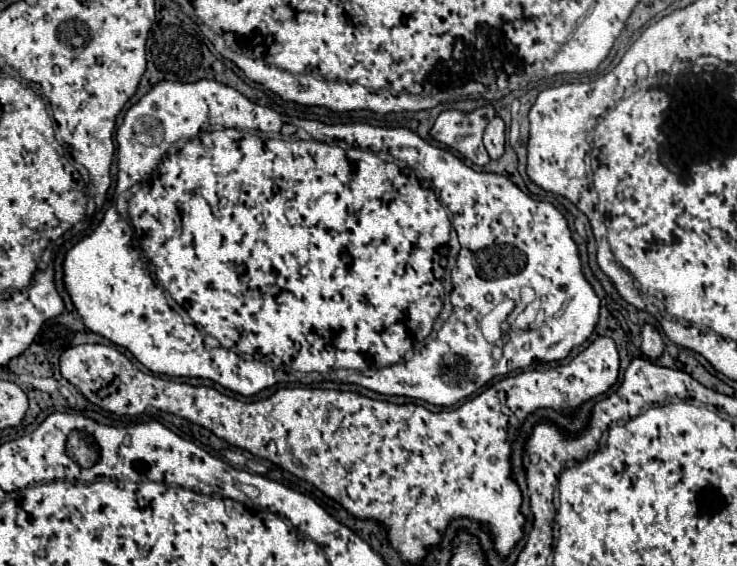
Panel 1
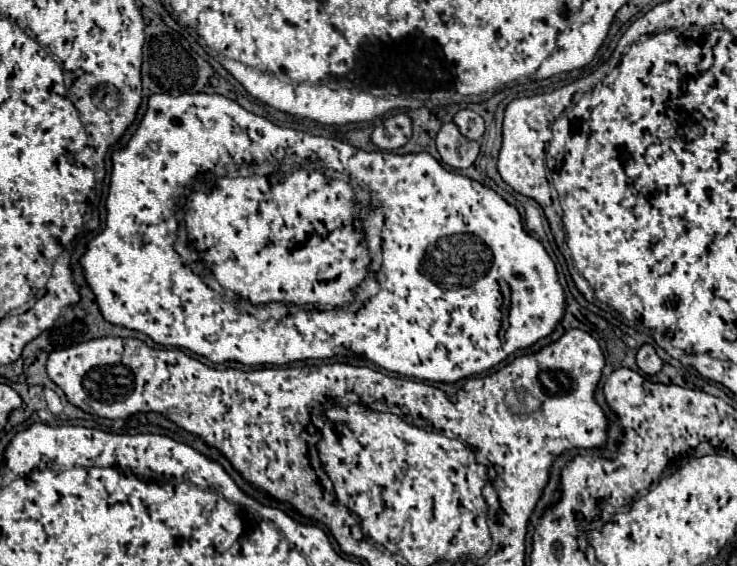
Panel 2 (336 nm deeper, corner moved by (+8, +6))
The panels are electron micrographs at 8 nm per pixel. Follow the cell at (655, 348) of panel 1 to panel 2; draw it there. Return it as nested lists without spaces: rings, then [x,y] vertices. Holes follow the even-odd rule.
[[[643,345],[639,351],[637,351],[637,365],[643,373],[647,375],[657,375],[663,367],[663,361],[657,357],[655,349],[651,345]]]

